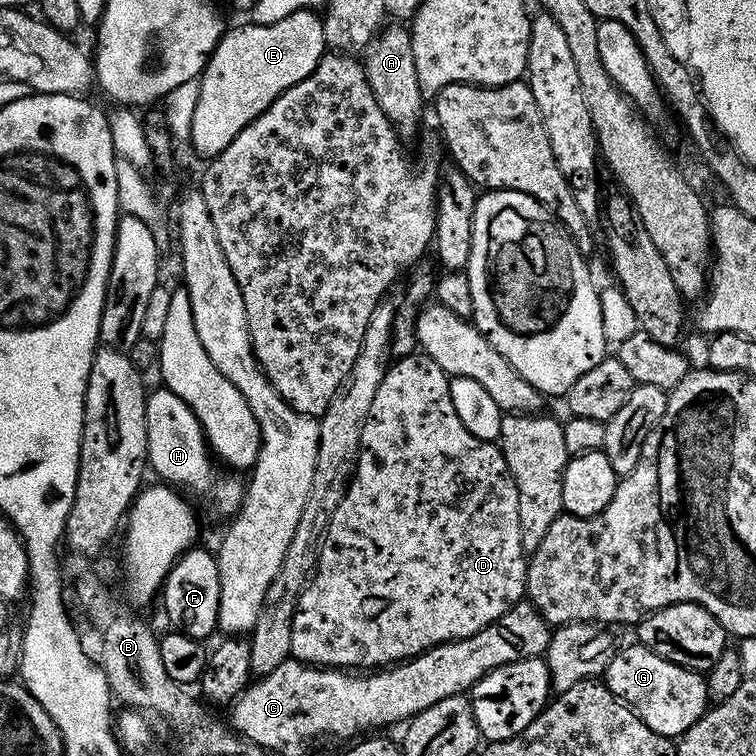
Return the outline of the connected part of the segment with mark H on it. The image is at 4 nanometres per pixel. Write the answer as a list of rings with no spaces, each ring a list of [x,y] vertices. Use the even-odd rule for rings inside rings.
[[[159,387],[149,391],[146,396],[146,430],[148,431],[148,463],[151,471],[156,471],[161,481],[169,486],[175,486],[185,493],[196,492],[196,496],[212,512],[217,512],[225,518],[231,517],[238,509],[244,498],[245,485],[240,484],[232,476],[223,476],[221,469],[214,463],[210,455],[208,442],[204,438],[204,431],[200,429],[200,423],[196,415],[174,394],[169,388]]]

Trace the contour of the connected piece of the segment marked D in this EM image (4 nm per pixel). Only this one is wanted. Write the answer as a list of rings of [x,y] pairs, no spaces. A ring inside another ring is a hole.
[[[413,354],[401,356],[395,363],[393,368],[391,365],[385,371],[378,386],[378,394],[374,394],[374,402],[370,402],[370,414],[362,426],[356,470],[348,482],[342,502],[338,502],[338,510],[334,510],[328,529],[324,532],[316,571],[312,573],[312,579],[308,581],[296,603],[290,646],[292,656],[305,664],[345,670],[376,670],[381,666],[399,664],[401,660],[422,654],[439,644],[478,634],[478,630],[502,618],[506,610],[521,603],[526,596],[528,561],[522,546],[522,530],[518,526],[518,486],[514,486],[514,478],[506,466],[506,458],[500,452],[499,443],[479,440],[477,436],[470,434],[470,430],[466,430],[466,426],[462,426],[458,410],[454,410],[454,398],[450,398],[450,377],[442,370],[442,366],[438,366],[438,362],[434,362],[434,358]]]

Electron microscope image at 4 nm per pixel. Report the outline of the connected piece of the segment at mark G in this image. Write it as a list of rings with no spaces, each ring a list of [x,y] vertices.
[[[632,642],[629,648],[621,647],[617,651],[616,657],[608,664],[603,679],[608,689],[629,705],[633,712],[637,712],[642,722],[650,726],[650,730],[669,738],[680,737],[710,707],[708,681],[701,673],[674,662],[666,662],[666,658],[658,658],[658,654],[639,642]]]

